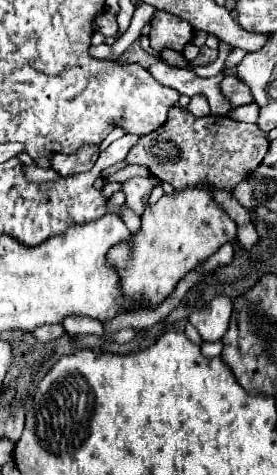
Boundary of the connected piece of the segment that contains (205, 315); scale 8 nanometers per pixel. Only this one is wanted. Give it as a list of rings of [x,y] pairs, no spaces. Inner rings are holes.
[[[215,297],[205,309],[201,309],[201,313],[193,313],[189,321],[199,331],[203,341],[219,341],[229,327],[231,309],[233,303],[229,297]]]

